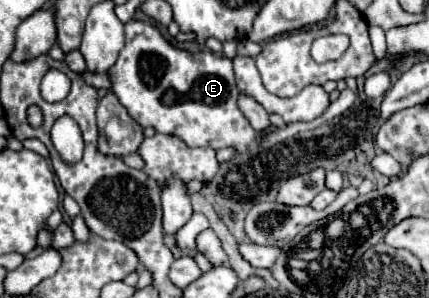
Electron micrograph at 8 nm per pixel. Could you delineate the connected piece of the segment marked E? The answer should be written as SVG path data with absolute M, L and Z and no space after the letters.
M131 20L125 24L125 48L119 52L119 60L109 70L111 90L119 102L127 108L131 118L141 126L151 126L161 134L181 138L187 146L209 146L213 150L235 146L241 154L251 142L255 142L255 130L249 120L237 108L237 84L233 76L233 64L229 58L221 58L211 50L189 52L175 48L157 26L145 20Z

